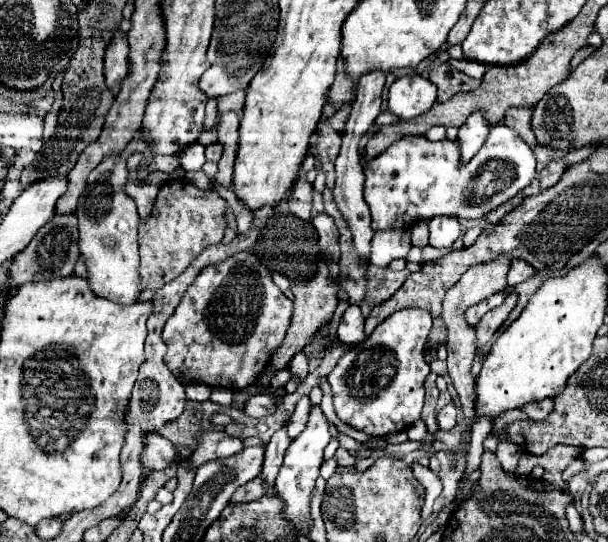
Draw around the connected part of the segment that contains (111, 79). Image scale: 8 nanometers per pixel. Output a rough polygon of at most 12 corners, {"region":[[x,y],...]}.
{"region":[[119,31],[105,51],[105,83],[113,95],[127,77],[127,39]]}

